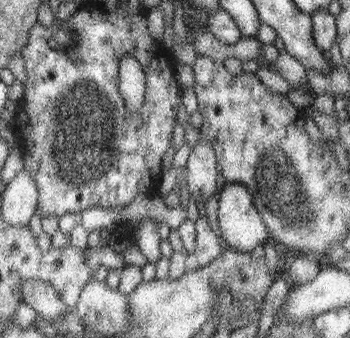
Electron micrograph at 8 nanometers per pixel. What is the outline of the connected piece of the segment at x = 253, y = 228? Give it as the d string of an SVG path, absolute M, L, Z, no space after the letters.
M230 183L221 191L218 223L229 248L253 252L270 240L269 228L254 202L253 193L244 184Z

